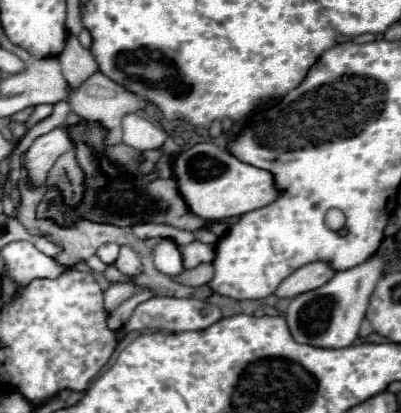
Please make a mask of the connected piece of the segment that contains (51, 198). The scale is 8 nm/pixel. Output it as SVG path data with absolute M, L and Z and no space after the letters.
M85 121L67 127L69 137L73 141L77 165L83 171L83 199L77 207L67 207L63 203L63 195L57 187L49 187L43 201L37 207L39 219L51 219L59 227L71 227L79 219L89 219L93 223L111 223L117 227L133 227L137 223L161 223L173 225L177 229L195 231L205 225L205 221L193 215L181 195L177 193L177 183L171 179L155 177L153 181L145 181L145 173L139 169L143 163L143 153L129 145L107 145L105 135L107 129L97 121Z

